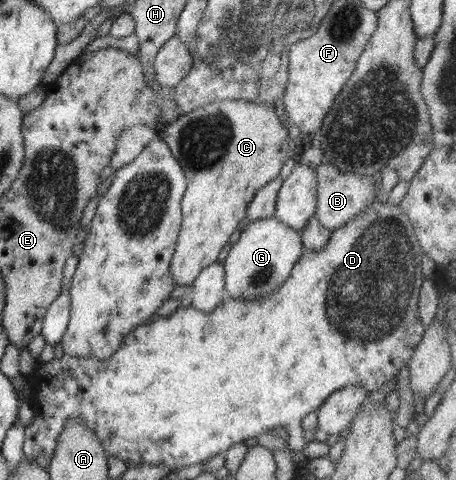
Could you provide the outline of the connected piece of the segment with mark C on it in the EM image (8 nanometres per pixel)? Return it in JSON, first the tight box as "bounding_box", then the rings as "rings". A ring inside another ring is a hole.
{"bounding_box":[160,100,293,288],"rings":[[[220,100],[215,104],[207,104],[170,122],[161,133],[160,137],[167,143],[187,176],[187,192],[181,201],[181,229],[170,262],[170,273],[176,286],[189,288],[203,268],[217,261],[223,246],[229,242],[229,237],[239,226],[239,222],[246,217],[248,204],[253,200],[254,194],[271,182],[271,179],[277,178],[283,164],[293,156],[292,138],[275,114],[275,109],[269,108],[267,104],[255,103]]]}

